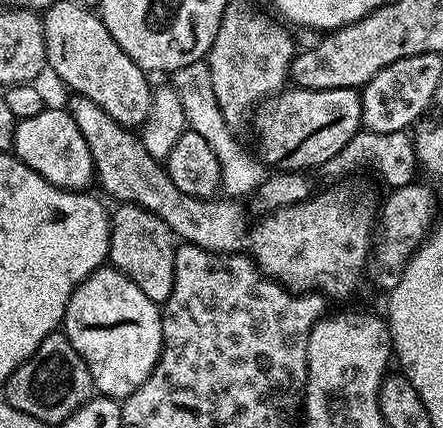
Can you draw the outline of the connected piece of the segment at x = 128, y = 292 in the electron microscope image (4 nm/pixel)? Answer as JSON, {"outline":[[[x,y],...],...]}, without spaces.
{"outline":[[[115,267],[95,269],[76,286],[64,312],[62,332],[86,363],[95,392],[113,399],[129,397],[162,356],[164,326],[157,302],[146,299]]]}

